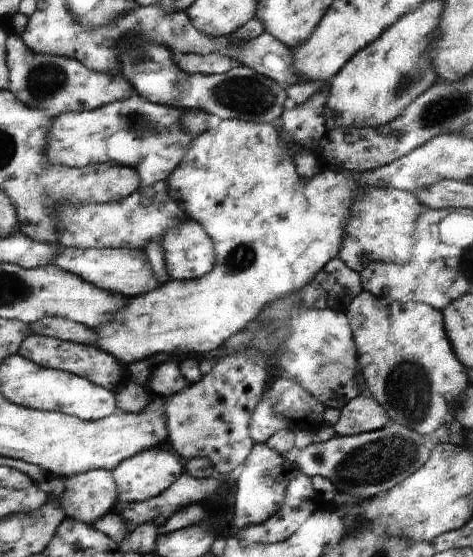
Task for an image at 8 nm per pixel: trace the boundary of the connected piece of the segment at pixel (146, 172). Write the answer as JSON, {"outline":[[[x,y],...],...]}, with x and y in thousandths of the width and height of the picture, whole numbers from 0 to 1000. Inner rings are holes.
{"outline":[[[283,167],[264,181],[228,185],[192,199],[137,201],[110,212],[108,241],[101,244],[99,276],[104,289],[116,296],[140,296],[148,302],[175,302],[205,293],[262,294],[283,302],[307,336],[351,325],[389,289],[395,264],[406,260],[414,246],[389,228],[389,199],[362,190],[319,185]]]}

